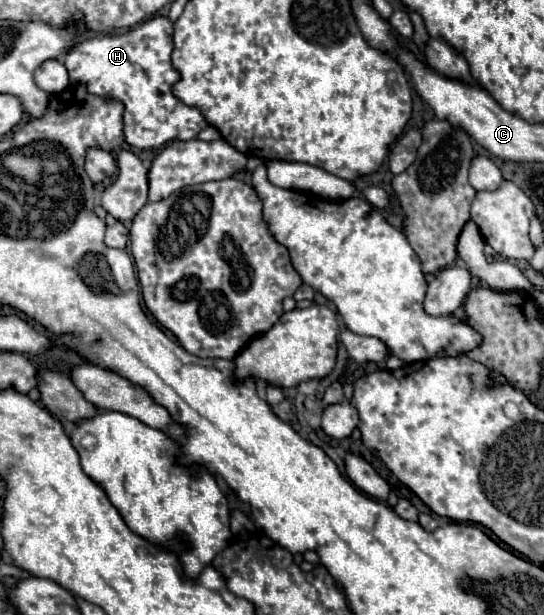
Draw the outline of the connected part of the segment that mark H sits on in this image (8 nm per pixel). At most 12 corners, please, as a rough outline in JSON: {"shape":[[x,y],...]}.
{"shape":[[168,17],[66,53],[72,83],[124,103],[126,143],[208,127],[174,97]]}

